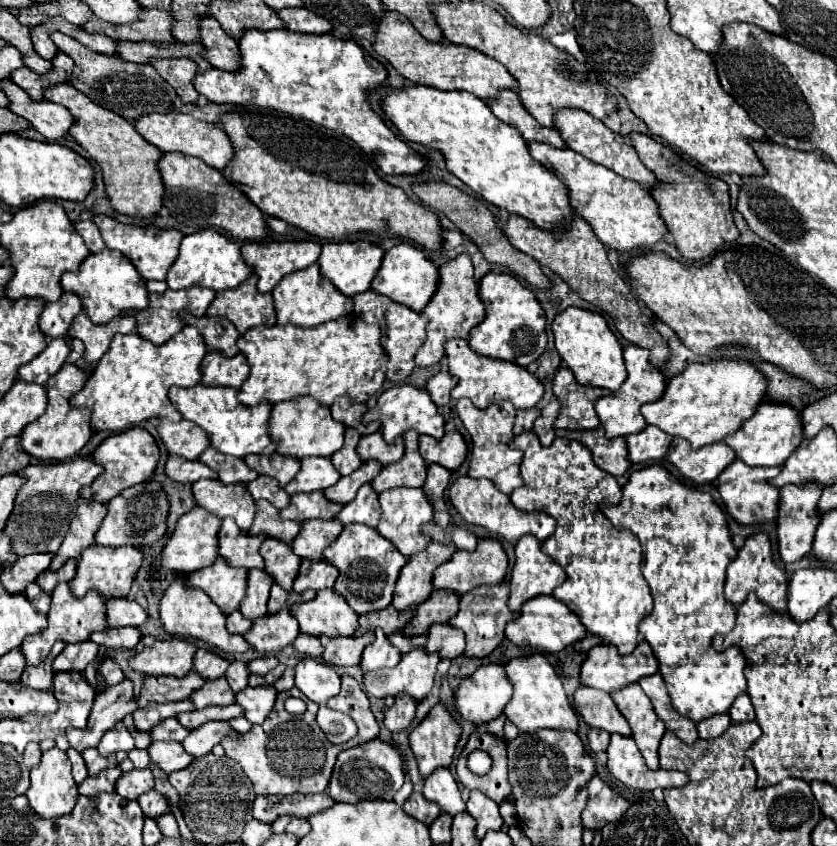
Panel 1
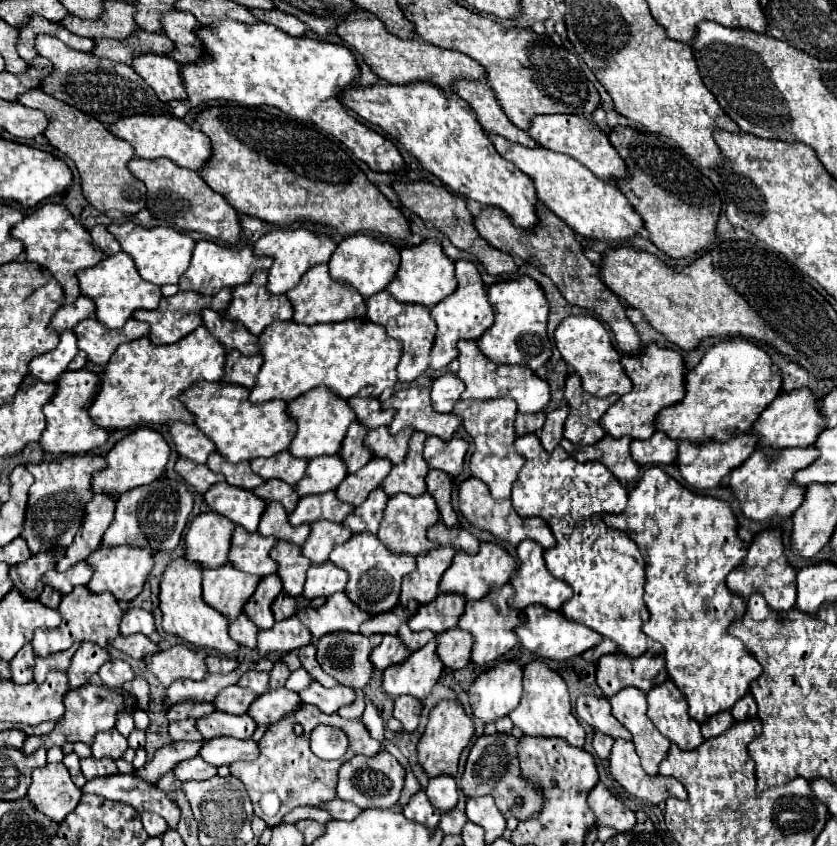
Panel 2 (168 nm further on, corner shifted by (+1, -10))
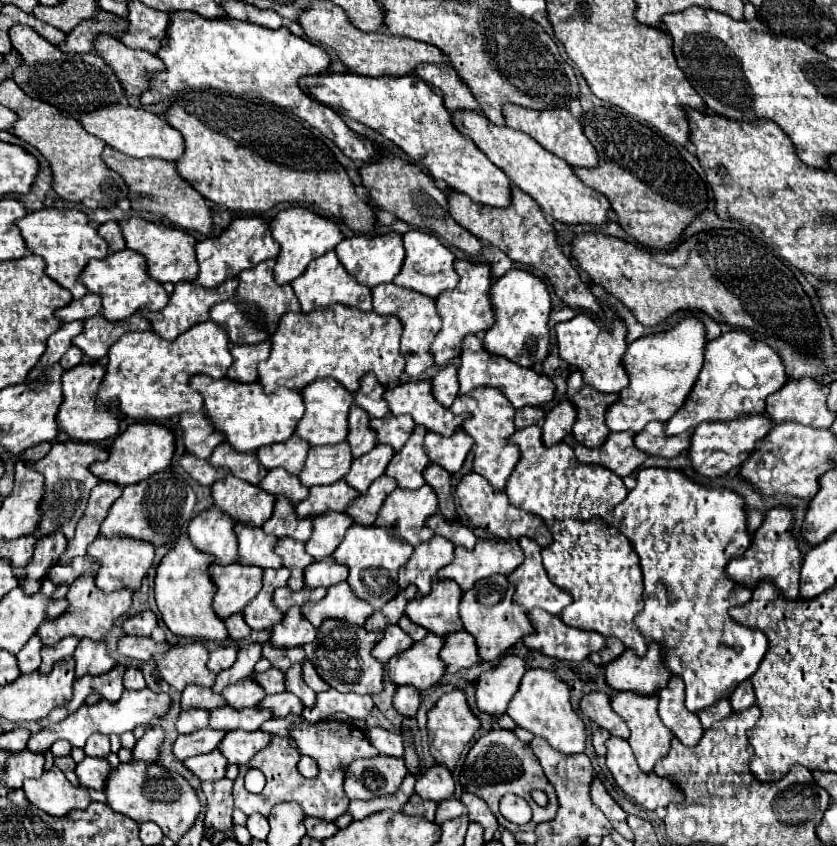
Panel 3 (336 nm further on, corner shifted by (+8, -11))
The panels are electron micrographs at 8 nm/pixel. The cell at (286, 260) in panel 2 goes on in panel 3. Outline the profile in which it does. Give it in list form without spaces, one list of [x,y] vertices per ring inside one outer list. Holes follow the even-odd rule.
[[[291,206],[281,210],[271,222],[271,232],[273,232],[273,238],[281,244],[281,252],[275,264],[275,280],[279,284],[289,284],[295,278],[299,278],[311,260],[333,250],[345,238],[335,220],[323,218],[317,212],[303,206]]]

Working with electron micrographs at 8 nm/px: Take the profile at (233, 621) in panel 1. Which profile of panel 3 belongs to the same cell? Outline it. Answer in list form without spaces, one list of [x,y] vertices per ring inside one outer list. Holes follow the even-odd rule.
[[[243,614],[229,616],[229,618],[225,620],[225,626],[227,626],[229,636],[231,636],[233,640],[243,640],[243,638],[249,638],[249,634],[251,634],[251,628],[245,624]]]

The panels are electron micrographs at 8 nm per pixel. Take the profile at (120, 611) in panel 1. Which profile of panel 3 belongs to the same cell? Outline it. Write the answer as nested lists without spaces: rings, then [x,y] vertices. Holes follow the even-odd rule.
[[[145,610],[137,616],[131,616],[123,622],[125,634],[137,634],[137,636],[151,636],[155,626],[157,626],[157,616],[151,610]]]

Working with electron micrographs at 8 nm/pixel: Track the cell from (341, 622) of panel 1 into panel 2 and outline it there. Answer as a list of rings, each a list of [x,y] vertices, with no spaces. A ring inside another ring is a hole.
[[[346,593],[330,595],[330,599],[326,599],[326,603],[322,607],[300,609],[296,615],[310,629],[312,639],[320,639],[322,635],[334,633],[334,631],[356,633],[360,629],[360,625],[370,619],[366,615],[366,611],[358,611],[358,607],[354,607],[354,603],[350,603]]]

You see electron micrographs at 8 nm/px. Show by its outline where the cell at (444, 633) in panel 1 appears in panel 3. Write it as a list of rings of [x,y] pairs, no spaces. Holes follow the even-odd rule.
[[[465,630],[445,636],[445,646],[441,648],[441,660],[447,664],[449,670],[461,670],[479,664],[475,638]]]

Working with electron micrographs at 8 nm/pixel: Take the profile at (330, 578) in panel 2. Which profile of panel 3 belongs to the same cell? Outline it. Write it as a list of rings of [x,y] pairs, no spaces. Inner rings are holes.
[[[329,556],[323,560],[315,560],[305,568],[305,584],[309,588],[319,588],[319,586],[329,588],[333,584],[347,580],[347,574],[349,574],[347,566],[335,562],[333,556]]]

